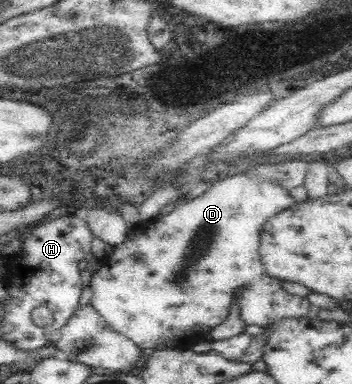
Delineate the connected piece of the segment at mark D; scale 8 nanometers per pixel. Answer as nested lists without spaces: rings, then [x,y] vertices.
[[[239,170],[224,173],[201,195],[180,202],[166,215],[160,214],[129,229],[125,241],[113,248],[110,258],[101,259],[101,267],[91,274],[91,305],[112,330],[127,336],[147,353],[158,349],[190,349],[191,345],[203,340],[208,331],[226,320],[234,288],[242,284],[247,284],[247,290],[241,294],[239,309],[246,324],[266,327],[277,320],[306,317],[311,302],[306,296],[288,292],[283,287],[284,280],[270,276],[259,252],[266,220],[294,203],[290,190],[273,180],[249,176]]]

